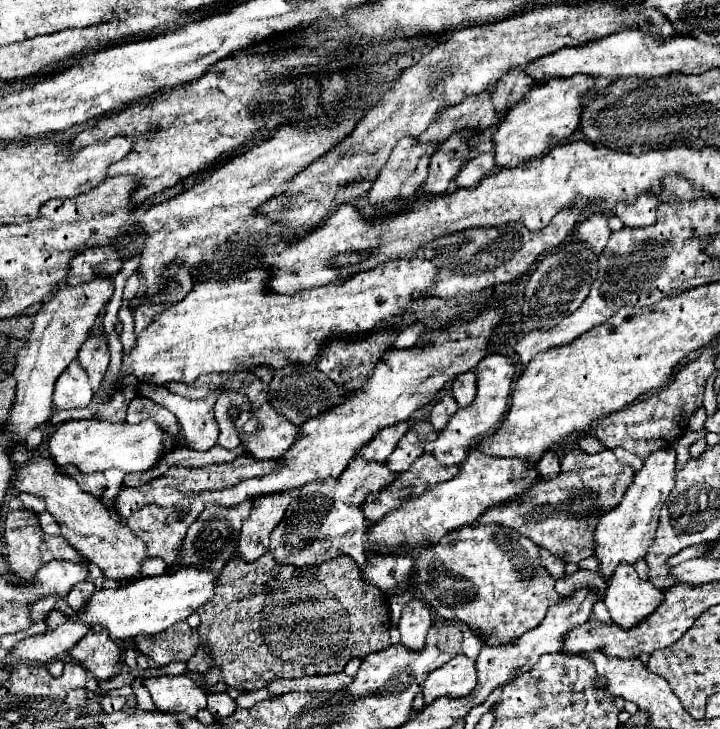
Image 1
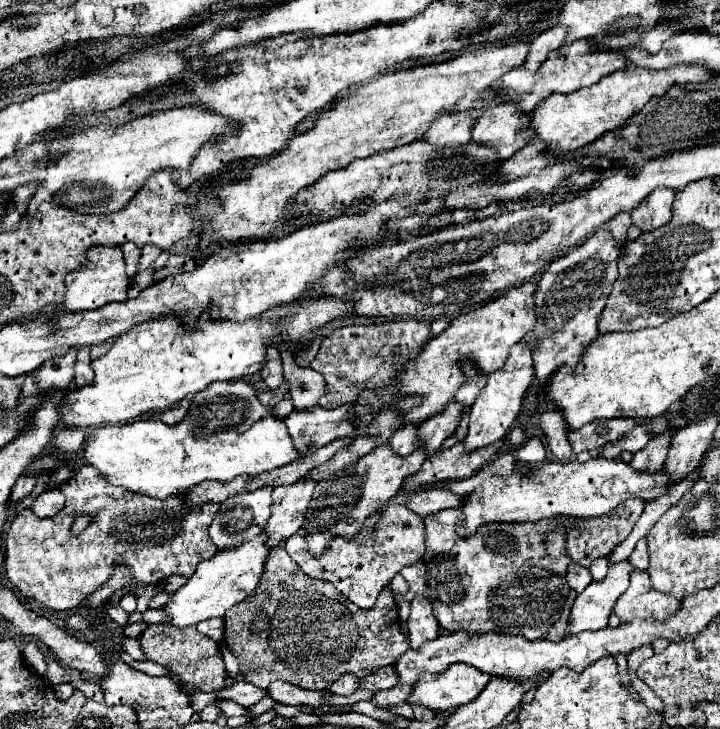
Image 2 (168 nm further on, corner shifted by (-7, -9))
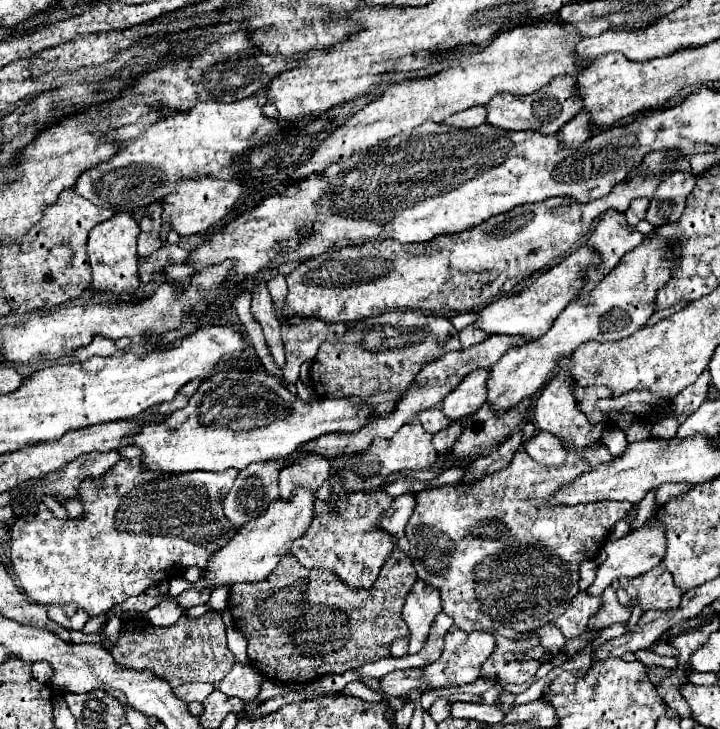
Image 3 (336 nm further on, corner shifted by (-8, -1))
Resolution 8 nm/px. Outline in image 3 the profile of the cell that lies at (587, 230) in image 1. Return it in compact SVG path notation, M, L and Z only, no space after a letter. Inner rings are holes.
M636 198L636 200L632 200L632 204L630 204L628 210L624 212L628 224L630 224L630 226L636 226L640 220L644 220L648 206L650 206L650 198Z

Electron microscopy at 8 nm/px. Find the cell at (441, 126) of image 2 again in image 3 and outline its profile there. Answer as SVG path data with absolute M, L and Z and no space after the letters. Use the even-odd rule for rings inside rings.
M484 106L468 108L468 110L464 110L460 114L452 114L452 118L444 120L444 124L452 124L452 126L460 126L460 128L476 128L484 122L486 122L486 108Z

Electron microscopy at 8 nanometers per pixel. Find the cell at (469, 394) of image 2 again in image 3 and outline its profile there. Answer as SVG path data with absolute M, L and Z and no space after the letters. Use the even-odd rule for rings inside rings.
M472 324L472 326L466 326L466 328L460 330L462 348L468 348L468 346L472 346L472 344L482 342L486 336L488 336L488 334L484 334L484 330L480 330L478 326L474 326L474 324Z

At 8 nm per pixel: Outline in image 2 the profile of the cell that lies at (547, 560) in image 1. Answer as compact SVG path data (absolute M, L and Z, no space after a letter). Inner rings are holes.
M571 564L571 566L567 568L565 578L567 578L569 588L573 588L575 592L581 592L581 590L585 590L587 584L591 584L591 574L589 574L589 570L583 568L583 566L579 566L579 564Z

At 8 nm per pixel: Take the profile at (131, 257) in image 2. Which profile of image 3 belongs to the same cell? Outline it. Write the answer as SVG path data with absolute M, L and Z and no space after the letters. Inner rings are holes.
M142 232L138 236L138 256L140 258L148 258L148 254L152 254L154 250L158 250L160 246L162 246L162 238L156 232L150 232L150 234Z

